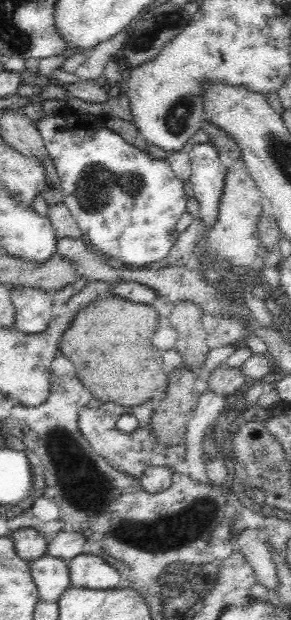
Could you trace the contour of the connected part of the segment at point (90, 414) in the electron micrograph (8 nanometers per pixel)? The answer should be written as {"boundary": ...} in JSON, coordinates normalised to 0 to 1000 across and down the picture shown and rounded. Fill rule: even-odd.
{"boundary":[[[529,644],[505,645],[464,656],[416,656],[399,652],[337,652],[333,656],[275,656],[268,671],[268,687],[285,706],[309,716],[316,726],[402,760],[419,765],[460,769],[481,776],[502,755],[515,752],[553,752],[591,760],[591,765],[612,758],[612,748],[636,742],[636,706],[612,716],[577,718],[557,715],[526,697],[522,668],[540,660],[543,650]],[[423,668],[454,668],[474,685],[467,694],[433,700],[399,689],[399,681]]]}

